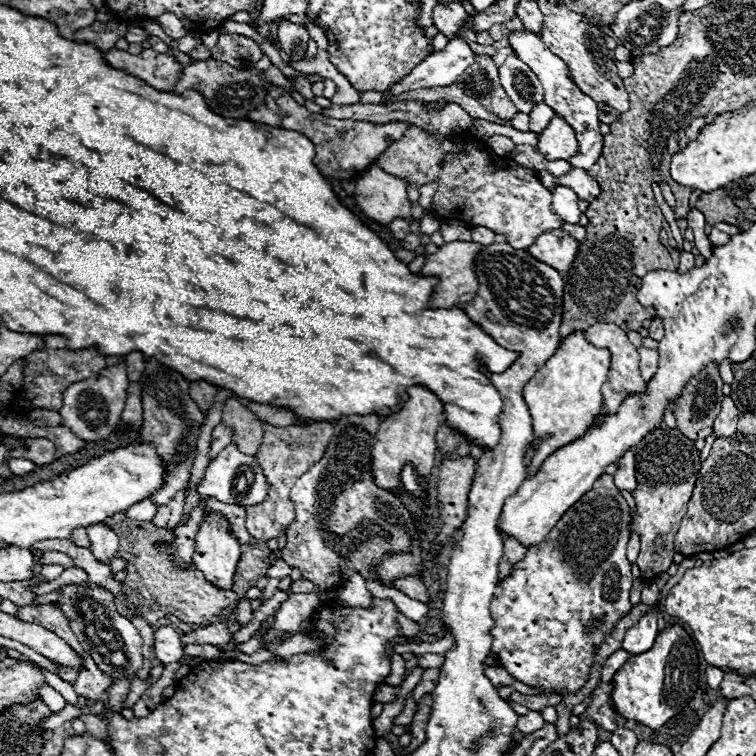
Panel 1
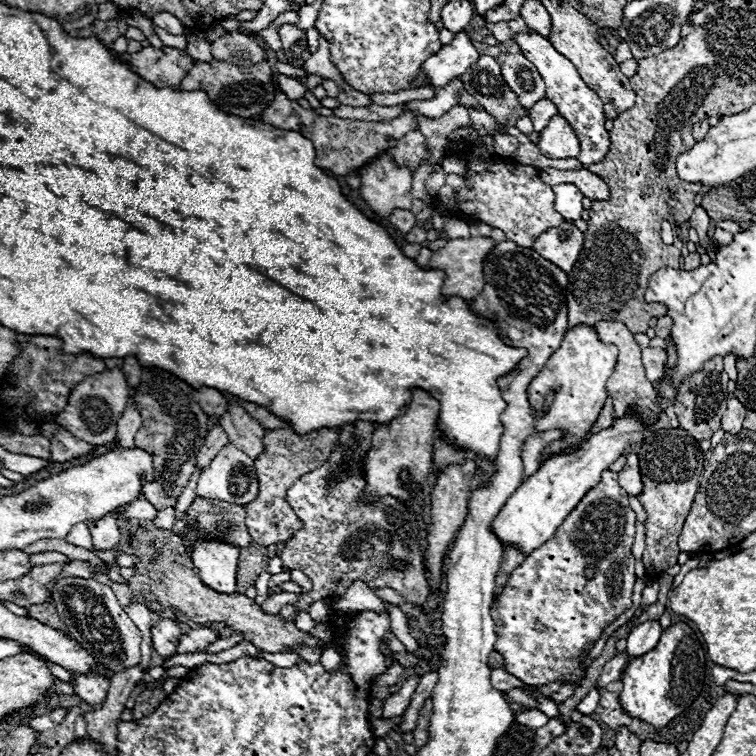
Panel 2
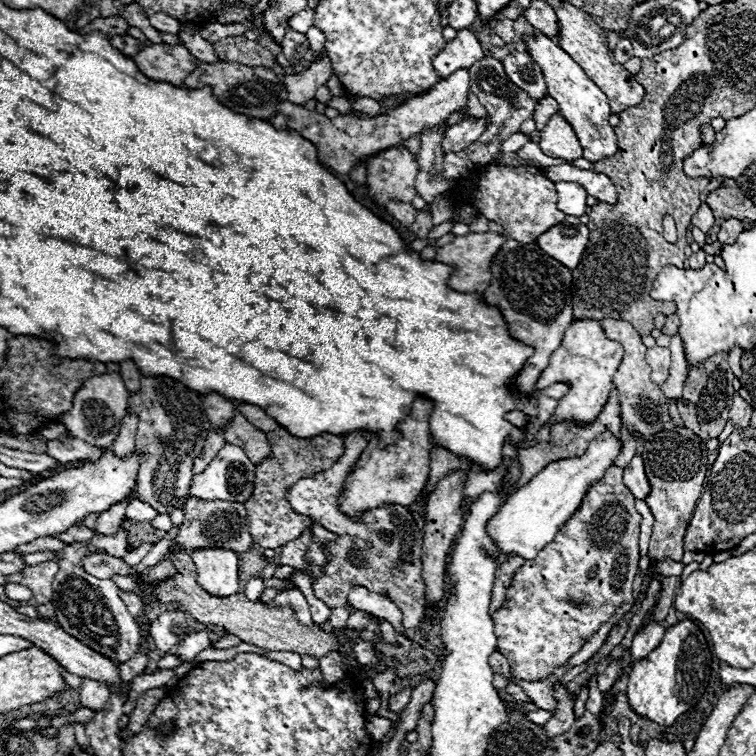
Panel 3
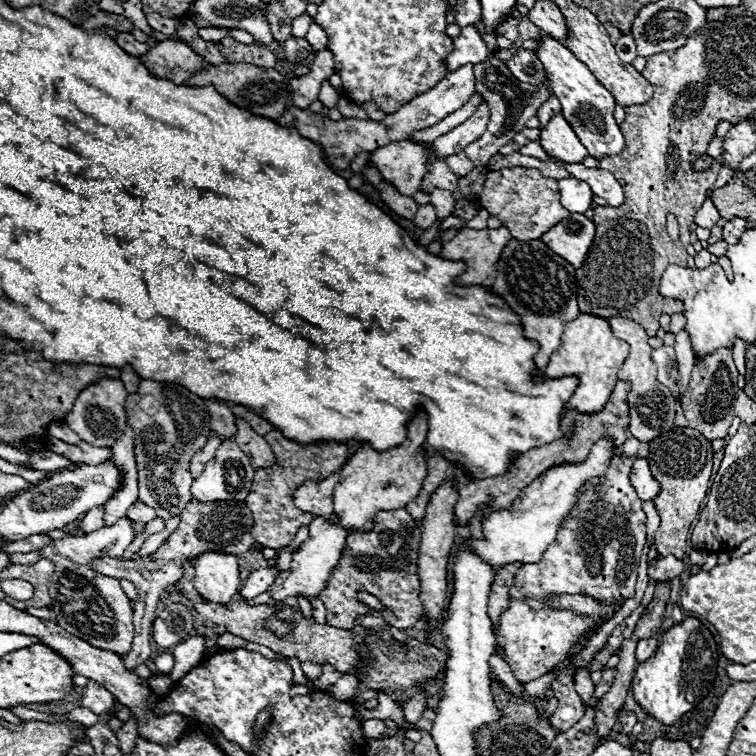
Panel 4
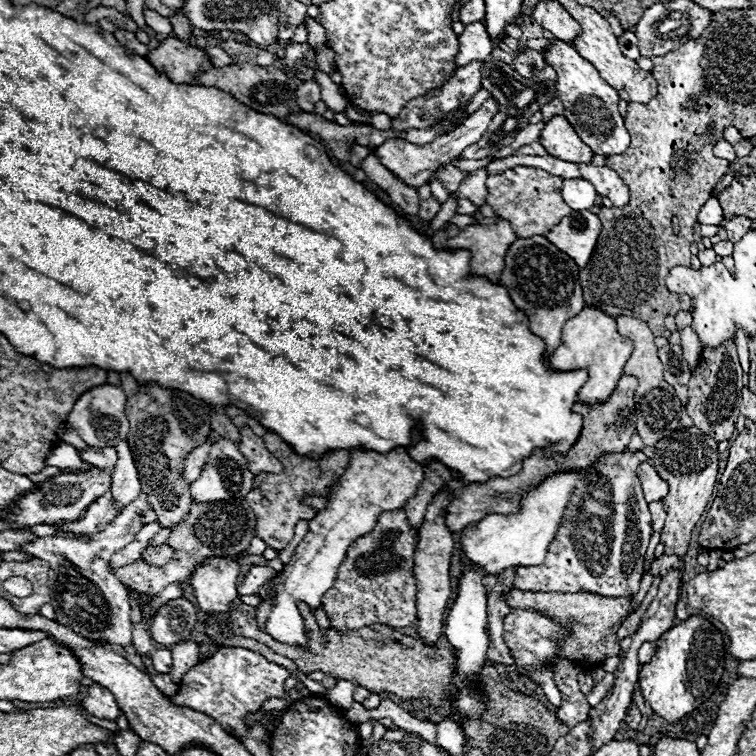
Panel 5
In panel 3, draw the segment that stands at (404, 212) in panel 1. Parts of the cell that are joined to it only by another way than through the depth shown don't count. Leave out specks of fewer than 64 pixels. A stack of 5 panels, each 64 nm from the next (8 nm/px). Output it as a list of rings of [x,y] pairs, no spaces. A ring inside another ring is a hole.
[[[398,146],[386,148],[366,158],[366,190],[368,196],[386,208],[390,200],[412,202],[416,196],[414,178],[418,174],[418,162],[410,152]]]

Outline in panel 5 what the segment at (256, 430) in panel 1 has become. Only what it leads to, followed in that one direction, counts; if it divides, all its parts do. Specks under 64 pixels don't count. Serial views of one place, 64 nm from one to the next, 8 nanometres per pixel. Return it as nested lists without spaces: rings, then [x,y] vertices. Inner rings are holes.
[[[248,426],[240,428],[240,452],[250,460],[250,470],[254,474],[258,472],[280,472],[282,464],[268,452],[264,440],[256,436]]]

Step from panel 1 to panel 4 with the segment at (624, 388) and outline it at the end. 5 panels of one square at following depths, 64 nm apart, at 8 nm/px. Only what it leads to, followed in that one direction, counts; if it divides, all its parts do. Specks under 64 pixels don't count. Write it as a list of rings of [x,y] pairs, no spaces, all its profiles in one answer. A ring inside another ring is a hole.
[[[610,318],[608,320],[612,334],[624,342],[630,344],[630,352],[628,358],[622,364],[622,370],[618,372],[618,380],[626,380],[630,382],[630,392],[628,392],[628,404],[630,404],[630,426],[628,432],[638,438],[640,442],[650,442],[654,436],[660,436],[662,430],[670,430],[674,428],[674,408],[678,404],[678,400],[672,396],[670,388],[666,388],[664,384],[660,384],[656,380],[656,366],[650,360],[650,352],[652,348],[648,346],[648,336],[646,332],[632,320],[628,318]]]

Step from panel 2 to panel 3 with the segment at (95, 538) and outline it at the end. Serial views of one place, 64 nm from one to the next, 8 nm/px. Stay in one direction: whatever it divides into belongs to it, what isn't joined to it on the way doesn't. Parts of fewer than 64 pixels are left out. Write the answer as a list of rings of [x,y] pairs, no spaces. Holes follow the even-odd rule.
[[[124,500],[122,504],[116,504],[114,508],[108,508],[106,512],[102,512],[102,514],[98,516],[98,520],[96,520],[94,532],[96,532],[96,534],[102,534],[102,536],[112,536],[112,534],[116,534],[118,528],[120,528],[120,524],[122,524],[122,520],[124,520],[124,510],[126,510],[128,502],[130,502],[130,500]]]

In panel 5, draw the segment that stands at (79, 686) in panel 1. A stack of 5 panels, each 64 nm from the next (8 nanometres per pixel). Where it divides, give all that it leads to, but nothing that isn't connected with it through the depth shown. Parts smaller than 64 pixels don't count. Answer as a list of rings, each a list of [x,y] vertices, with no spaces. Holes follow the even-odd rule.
[[[92,684],[88,694],[82,698],[82,706],[96,718],[106,718],[106,720],[116,720],[120,714],[120,708],[116,704],[116,698],[112,696],[110,690],[106,690],[100,684]]]

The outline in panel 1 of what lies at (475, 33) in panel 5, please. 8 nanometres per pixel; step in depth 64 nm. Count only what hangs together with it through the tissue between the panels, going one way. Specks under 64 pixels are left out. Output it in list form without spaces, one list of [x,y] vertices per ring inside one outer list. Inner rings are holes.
[[[452,38],[444,50],[434,52],[426,56],[414,72],[410,72],[406,78],[400,82],[392,84],[386,92],[384,98],[394,98],[402,92],[408,90],[418,90],[418,88],[436,88],[436,86],[450,86],[458,80],[458,76],[474,64],[476,54],[470,50],[470,46],[462,38]]]

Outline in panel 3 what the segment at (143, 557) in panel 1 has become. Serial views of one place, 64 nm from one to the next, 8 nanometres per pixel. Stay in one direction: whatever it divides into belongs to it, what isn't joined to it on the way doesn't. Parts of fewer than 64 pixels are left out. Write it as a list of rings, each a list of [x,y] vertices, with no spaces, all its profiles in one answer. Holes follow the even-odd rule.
[[[124,518],[122,528],[128,532],[128,550],[136,550],[144,542],[156,544],[166,536],[164,530],[156,530],[150,522],[136,522],[136,520]],[[174,544],[170,546],[170,550],[174,552],[172,564],[176,568],[176,574],[170,580],[162,580],[162,582],[158,582],[152,588],[152,600],[162,602],[162,604],[166,604],[166,602],[178,602],[194,620],[198,620],[202,624],[224,626],[226,632],[238,636],[242,642],[254,644],[254,646],[264,648],[268,652],[284,650],[284,652],[296,652],[300,656],[312,654],[314,658],[322,658],[330,650],[338,650],[340,648],[338,638],[322,632],[318,628],[318,624],[300,626],[298,620],[296,620],[296,614],[294,614],[294,610],[290,606],[284,606],[284,608],[268,608],[262,602],[248,600],[240,592],[238,594],[232,594],[228,598],[220,598],[220,596],[208,594],[196,582],[196,566],[194,566],[190,554],[186,550],[178,550]]]

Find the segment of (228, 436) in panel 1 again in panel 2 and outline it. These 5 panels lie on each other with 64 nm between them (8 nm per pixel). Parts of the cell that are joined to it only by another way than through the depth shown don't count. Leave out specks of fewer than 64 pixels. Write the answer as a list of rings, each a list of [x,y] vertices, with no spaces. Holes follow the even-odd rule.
[[[214,426],[214,428],[208,432],[208,436],[206,436],[206,442],[204,442],[204,446],[202,446],[200,454],[198,454],[198,462],[196,462],[196,464],[200,464],[202,468],[204,468],[206,464],[210,464],[210,460],[214,460],[214,456],[216,456],[228,442],[230,442],[230,440],[228,440],[226,432],[224,432],[220,426]]]

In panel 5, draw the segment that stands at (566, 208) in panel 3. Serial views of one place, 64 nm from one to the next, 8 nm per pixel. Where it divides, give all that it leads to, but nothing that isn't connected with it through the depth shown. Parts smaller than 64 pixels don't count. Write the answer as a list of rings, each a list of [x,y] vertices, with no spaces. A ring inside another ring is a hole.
[[[570,178],[570,180],[562,182],[562,198],[572,210],[586,210],[586,208],[594,206],[598,192],[594,190],[594,186],[588,180]]]

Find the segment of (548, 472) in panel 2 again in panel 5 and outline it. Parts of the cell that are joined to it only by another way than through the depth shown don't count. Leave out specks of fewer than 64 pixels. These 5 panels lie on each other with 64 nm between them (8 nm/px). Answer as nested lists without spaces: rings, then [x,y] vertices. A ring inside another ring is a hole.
[[[588,466],[578,472],[556,472],[544,478],[536,488],[532,488],[520,500],[520,510],[516,514],[488,514],[482,520],[470,524],[462,530],[462,548],[472,564],[482,566],[488,574],[498,576],[510,566],[538,566],[542,564],[550,542],[560,528],[562,514],[570,502],[574,486],[582,476],[596,472],[596,466]]]

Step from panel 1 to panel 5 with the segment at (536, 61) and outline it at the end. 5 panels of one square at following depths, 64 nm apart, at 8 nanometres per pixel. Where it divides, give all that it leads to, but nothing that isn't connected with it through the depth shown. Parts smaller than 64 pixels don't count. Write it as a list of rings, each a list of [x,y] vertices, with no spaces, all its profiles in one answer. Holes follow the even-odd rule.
[[[556,38],[550,40],[550,46],[542,52],[546,64],[550,64],[558,74],[558,98],[564,104],[564,116],[570,120],[572,128],[578,132],[580,140],[590,146],[590,150],[598,156],[614,156],[622,154],[630,146],[628,130],[624,128],[624,118],[618,114],[618,94],[614,88],[610,88],[596,72],[596,68],[582,60],[578,52]]]

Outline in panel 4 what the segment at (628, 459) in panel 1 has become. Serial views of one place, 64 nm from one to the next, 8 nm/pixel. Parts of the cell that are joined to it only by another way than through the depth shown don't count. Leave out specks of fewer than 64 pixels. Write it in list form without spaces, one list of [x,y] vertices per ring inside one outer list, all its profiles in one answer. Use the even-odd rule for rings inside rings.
[[[636,458],[630,472],[630,484],[634,486],[640,500],[652,500],[660,492],[660,484],[652,478],[648,462],[644,458]]]

